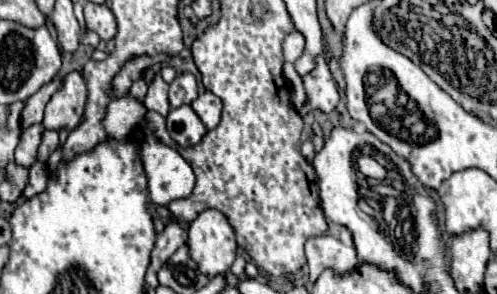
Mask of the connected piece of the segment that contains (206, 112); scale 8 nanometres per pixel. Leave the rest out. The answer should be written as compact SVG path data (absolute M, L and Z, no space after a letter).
M204 92L192 102L192 108L208 130L218 126L220 122L220 98L218 96L214 96L212 92Z

